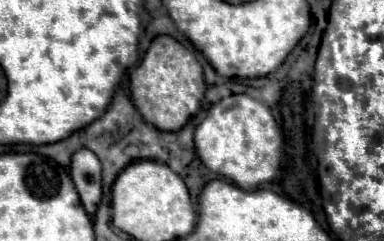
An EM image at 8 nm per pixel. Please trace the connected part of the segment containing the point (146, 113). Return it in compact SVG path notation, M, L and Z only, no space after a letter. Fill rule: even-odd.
M158 35L148 47L142 63L130 73L132 103L142 113L144 121L160 131L178 131L200 109L206 91L202 65L190 49L170 35Z

